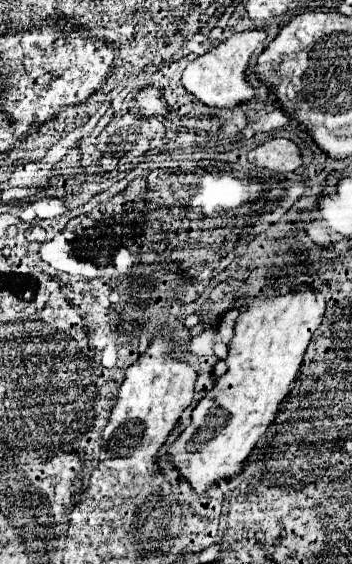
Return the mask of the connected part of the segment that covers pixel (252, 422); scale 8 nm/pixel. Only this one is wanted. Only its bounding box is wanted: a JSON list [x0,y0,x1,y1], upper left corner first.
[171,286,325,494]

